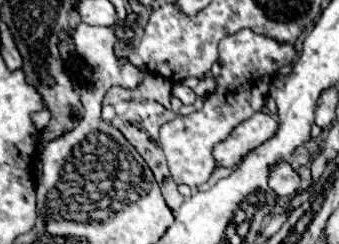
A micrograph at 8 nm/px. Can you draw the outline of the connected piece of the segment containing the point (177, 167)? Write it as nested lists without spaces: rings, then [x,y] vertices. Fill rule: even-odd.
[[[249,29],[225,37],[219,43],[219,61],[211,69],[211,75],[217,81],[217,89],[207,97],[201,111],[195,111],[191,115],[177,115],[173,121],[161,127],[161,147],[177,185],[189,185],[193,189],[209,179],[209,175],[217,167],[215,159],[211,157],[213,145],[223,141],[235,125],[261,111],[271,77],[277,73],[277,69],[289,65],[293,57],[293,45],[271,41]]]

